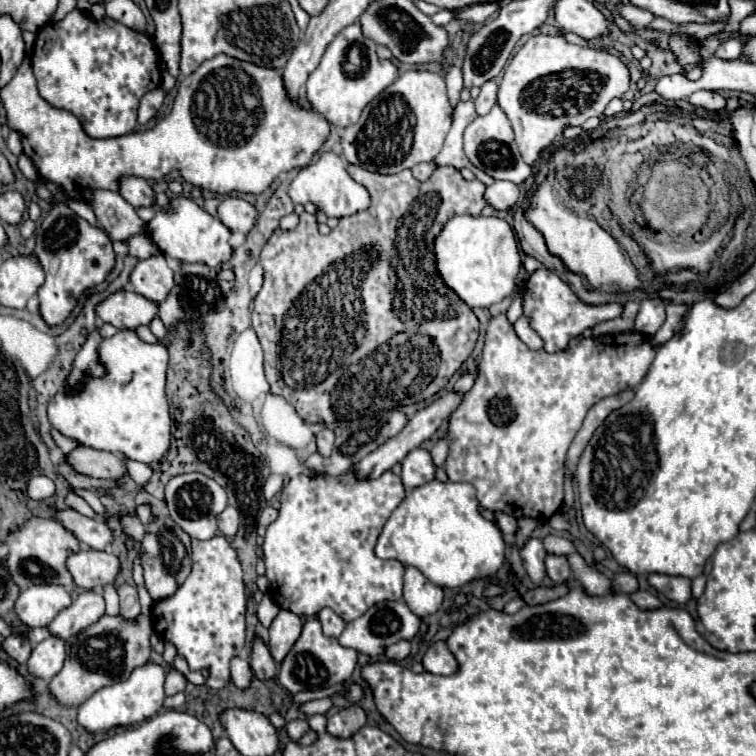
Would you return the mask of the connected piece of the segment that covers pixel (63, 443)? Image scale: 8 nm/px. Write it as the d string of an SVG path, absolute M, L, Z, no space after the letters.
M51 427L51 437L53 437L55 445L57 445L57 447L59 447L59 449L61 449L65 455L67 455L69 451L73 451L73 449L75 449L75 445L77 445L77 443L75 443L75 441L71 441L69 437L61 435L61 433L59 433L55 427Z

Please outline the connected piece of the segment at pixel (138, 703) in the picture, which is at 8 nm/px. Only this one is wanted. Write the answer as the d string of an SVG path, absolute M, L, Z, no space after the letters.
M147 663L137 667L129 679L115 683L113 687L103 687L95 691L81 707L79 707L79 723L95 733L95 731L105 731L113 729L119 725L131 725L131 723L141 723L149 717L153 717L165 701L165 691L163 691L163 681L165 681L165 669L157 663Z

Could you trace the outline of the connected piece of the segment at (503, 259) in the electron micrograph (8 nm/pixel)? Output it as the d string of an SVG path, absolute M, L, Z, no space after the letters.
M451 217L433 241L433 255L441 281L471 309L499 303L515 291L521 257L511 225L499 217Z

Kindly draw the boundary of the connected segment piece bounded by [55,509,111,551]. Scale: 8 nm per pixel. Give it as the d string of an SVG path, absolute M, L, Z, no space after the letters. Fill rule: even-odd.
M61 509L55 513L57 521L77 537L79 543L89 545L91 549L105 549L111 543L111 531L103 521L89 519L73 509Z

